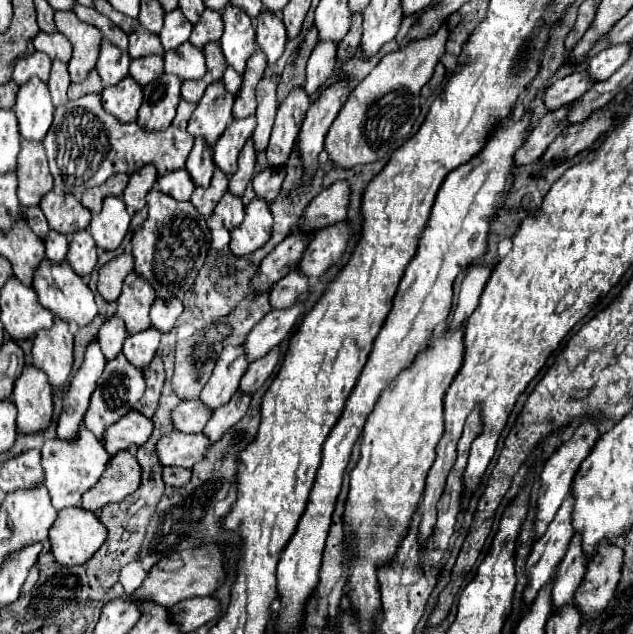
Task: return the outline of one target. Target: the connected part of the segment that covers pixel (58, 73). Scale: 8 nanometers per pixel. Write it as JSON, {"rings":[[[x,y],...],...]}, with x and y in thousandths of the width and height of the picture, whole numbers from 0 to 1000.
{"rings":[[[82,95],[82,110],[79,110],[79,123],[76,123],[76,139],[82,148],[82,161],[85,167],[95,167],[98,161],[104,161],[104,139],[111,132],[111,120],[107,120],[107,104],[104,98],[92,98]]]}

